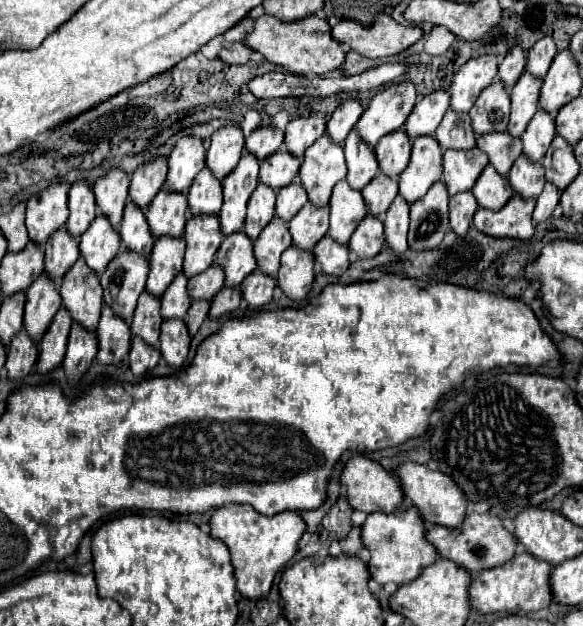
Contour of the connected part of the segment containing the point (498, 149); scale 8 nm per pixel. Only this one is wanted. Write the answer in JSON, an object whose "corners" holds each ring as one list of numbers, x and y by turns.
{"corners":[[494,132,490,136,478,136,478,148,488,156,498,174,508,176,514,160,522,154,522,142,512,140,508,132]]}

